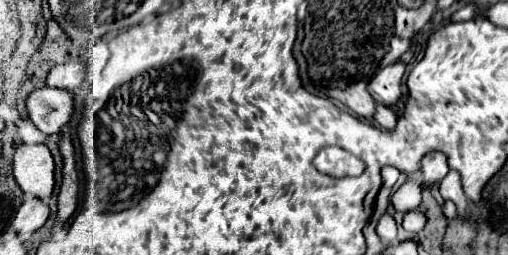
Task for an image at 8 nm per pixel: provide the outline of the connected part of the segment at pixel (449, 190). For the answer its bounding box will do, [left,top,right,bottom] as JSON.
[439,171,469,215]

